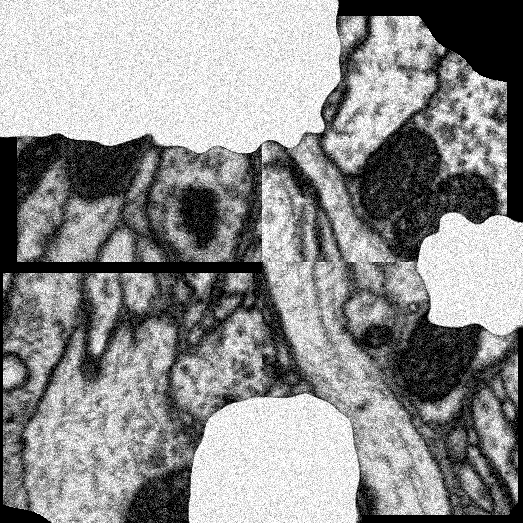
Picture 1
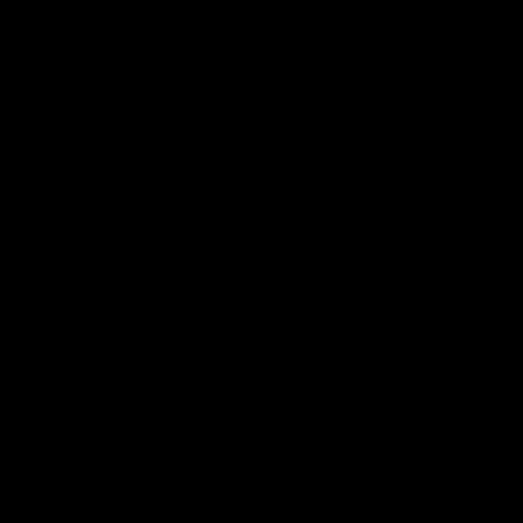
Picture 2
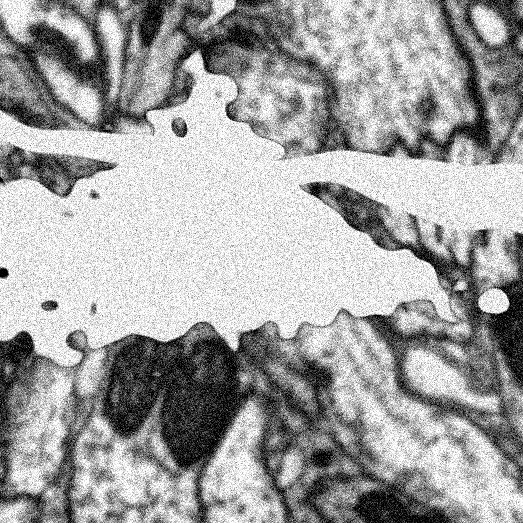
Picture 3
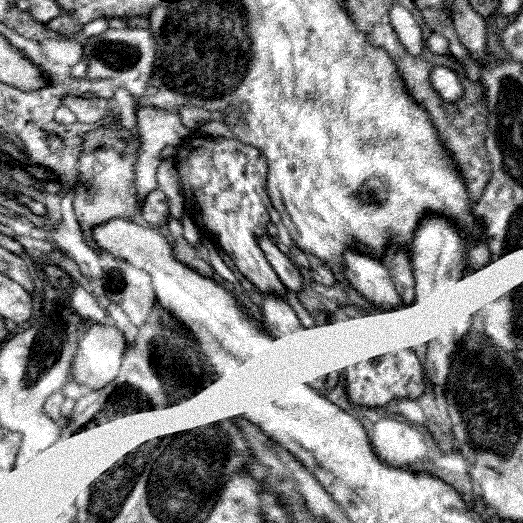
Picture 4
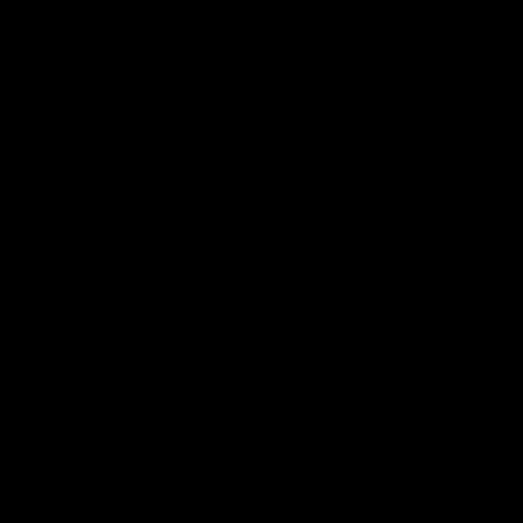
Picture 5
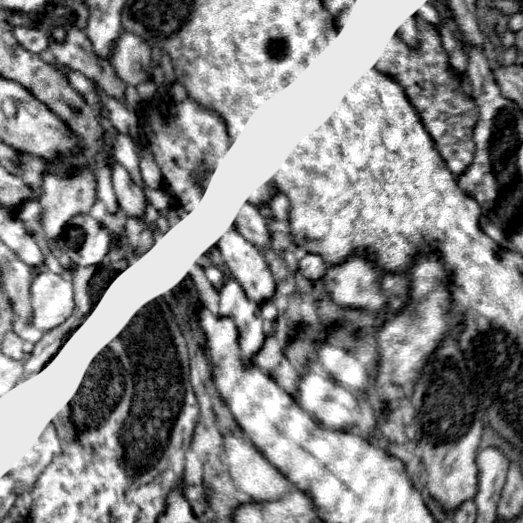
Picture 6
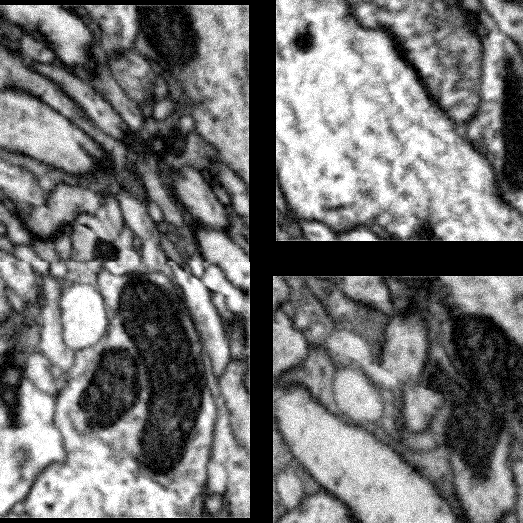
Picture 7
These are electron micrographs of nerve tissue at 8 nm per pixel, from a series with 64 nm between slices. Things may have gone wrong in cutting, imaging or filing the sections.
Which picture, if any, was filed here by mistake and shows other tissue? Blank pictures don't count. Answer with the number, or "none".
none

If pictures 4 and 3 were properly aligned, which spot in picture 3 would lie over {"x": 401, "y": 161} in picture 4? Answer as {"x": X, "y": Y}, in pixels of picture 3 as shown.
{"x": 448, "y": 88}

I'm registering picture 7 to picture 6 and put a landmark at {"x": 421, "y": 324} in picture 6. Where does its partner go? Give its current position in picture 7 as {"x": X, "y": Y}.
{"x": 415, "y": 316}

